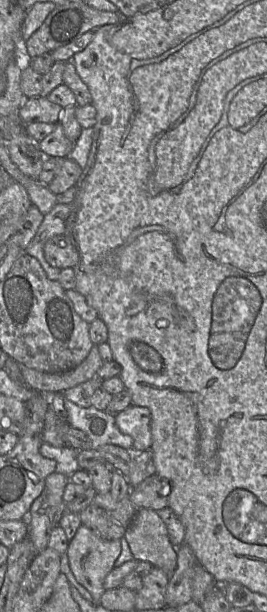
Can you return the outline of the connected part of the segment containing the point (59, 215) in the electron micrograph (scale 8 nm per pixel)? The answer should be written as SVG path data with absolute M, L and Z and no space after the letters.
M56 203L55 206L44 215L35 236L30 241L24 253L37 259L46 273L48 279L58 281L61 269L52 267L44 257L43 247L45 243L56 235L65 232L66 220L70 214L70 204Z

